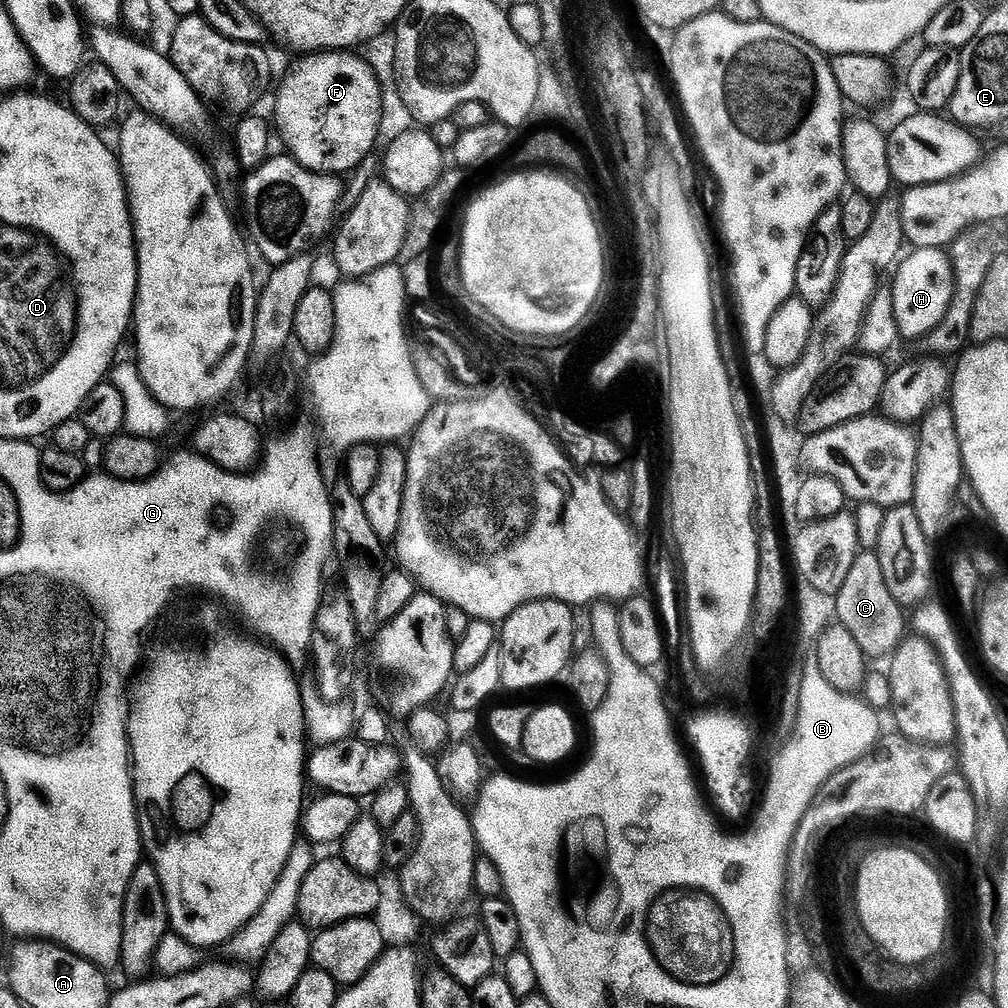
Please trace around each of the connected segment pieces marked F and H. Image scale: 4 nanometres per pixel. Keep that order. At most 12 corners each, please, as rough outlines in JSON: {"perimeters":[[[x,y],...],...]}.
{"perimeters":[[[348,50],[299,57],[274,128],[312,172],[373,155],[383,110]],[[945,249],[905,255],[890,285],[905,341],[931,337],[958,277]]]}

